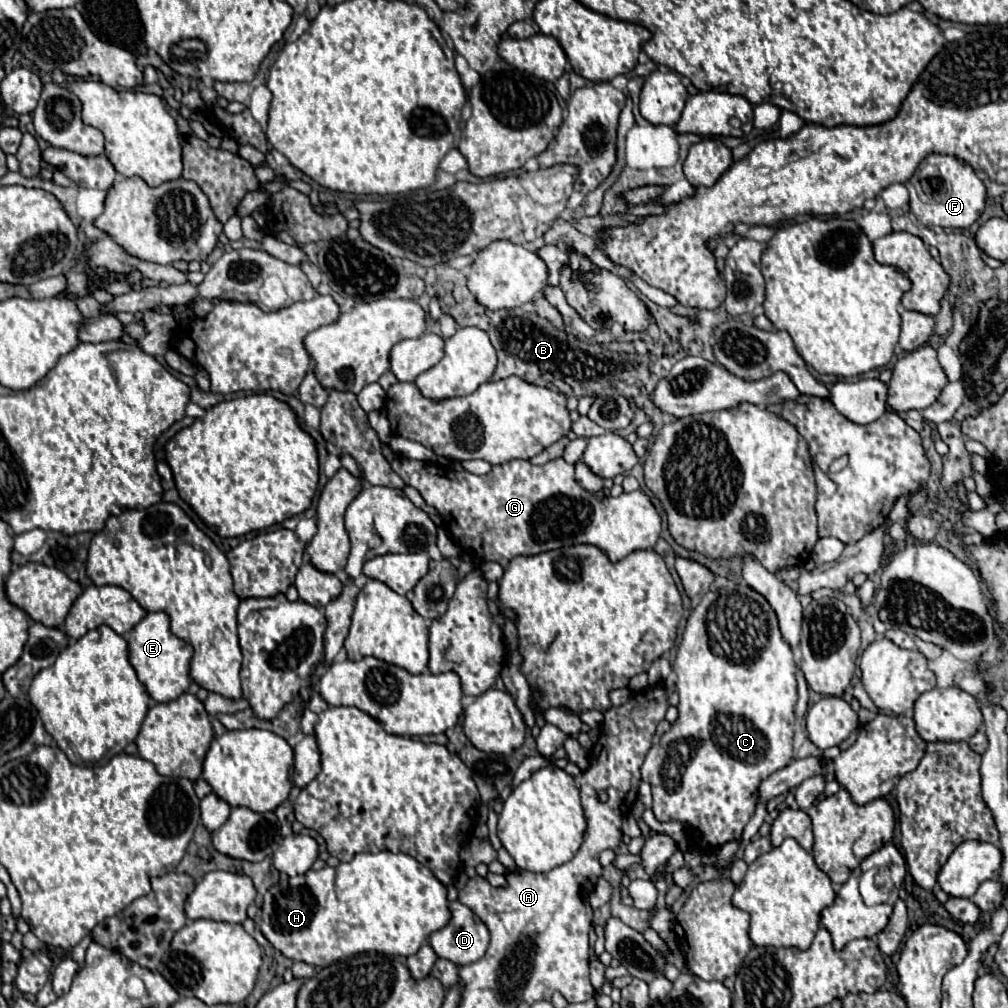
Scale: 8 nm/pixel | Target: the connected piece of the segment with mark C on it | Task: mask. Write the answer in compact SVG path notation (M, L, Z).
M729 585L729 587L723 587L723 589L707 591L701 597L699 605L691 611L691 615L687 619L687 627L685 627L683 639L679 643L679 651L677 651L677 657L675 657L675 663L673 663L673 671L677 673L677 693L679 693L679 705L677 707L679 707L679 717L671 725L671 729L661 737L661 741L647 751L645 761L641 765L641 779L651 785L651 791L653 791L653 813L655 813L655 817L659 821L681 821L681 823L685 823L685 827L691 829L691 833L695 835L695 847L697 849L715 851L727 841L741 839L743 827L747 825L747 821L755 813L757 785L765 777L775 773L777 769L783 769L785 765L789 765L789 761L793 757L793 723L795 723L795 713L793 711L795 711L795 703L797 703L793 651L787 645L787 641L783 639L783 635L779 631L779 625L777 625L777 615L771 609L771 605L765 601L765 597L759 595L753 589L751 589L751 597L747 597L747 595L739 593L737 585Z

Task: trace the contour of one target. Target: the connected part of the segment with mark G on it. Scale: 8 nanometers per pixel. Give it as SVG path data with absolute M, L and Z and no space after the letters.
M395 457L391 467L405 481L405 485L415 487L425 503L439 511L449 535L459 541L461 547L473 553L479 553L481 547L481 559L495 561L501 567L507 567L509 561L517 555L537 555L577 543L595 545L603 549L611 561L619 561L637 549L653 549L661 535L661 517L645 491L637 489L631 493L621 493L619 497L599 499L575 481L575 469L565 459L553 459L545 465L533 465L531 461L515 459L493 467L487 475L453 471L451 467L407 457Z

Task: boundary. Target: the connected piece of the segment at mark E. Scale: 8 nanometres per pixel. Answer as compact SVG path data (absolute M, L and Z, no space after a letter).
M147 613L131 631L129 631L129 659L131 665L139 677L139 681L147 687L147 693L157 703L167 703L177 699L181 693L185 693L191 685L189 665L193 657L193 647L171 633L169 615L159 613Z

